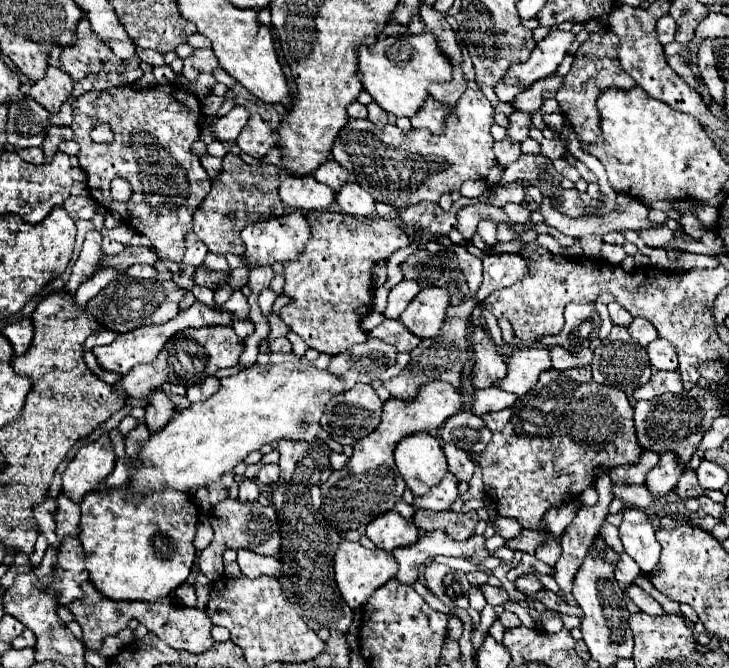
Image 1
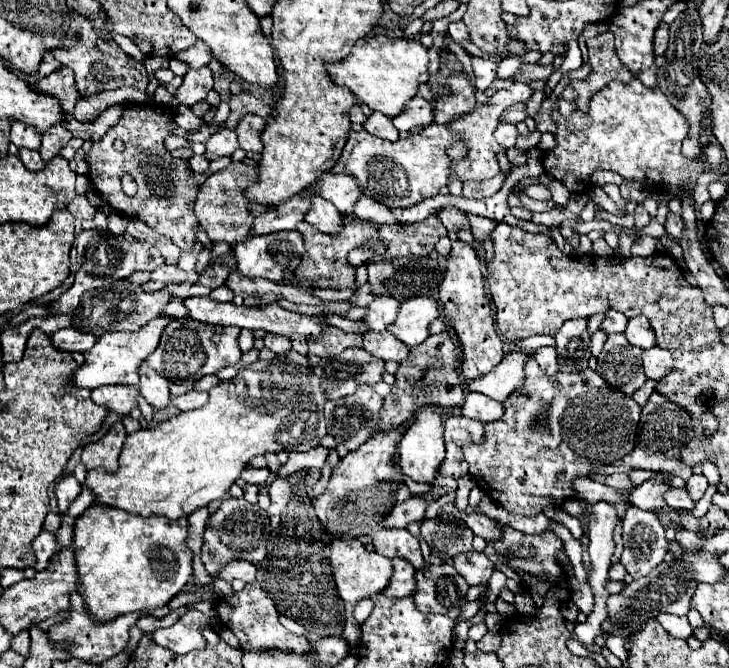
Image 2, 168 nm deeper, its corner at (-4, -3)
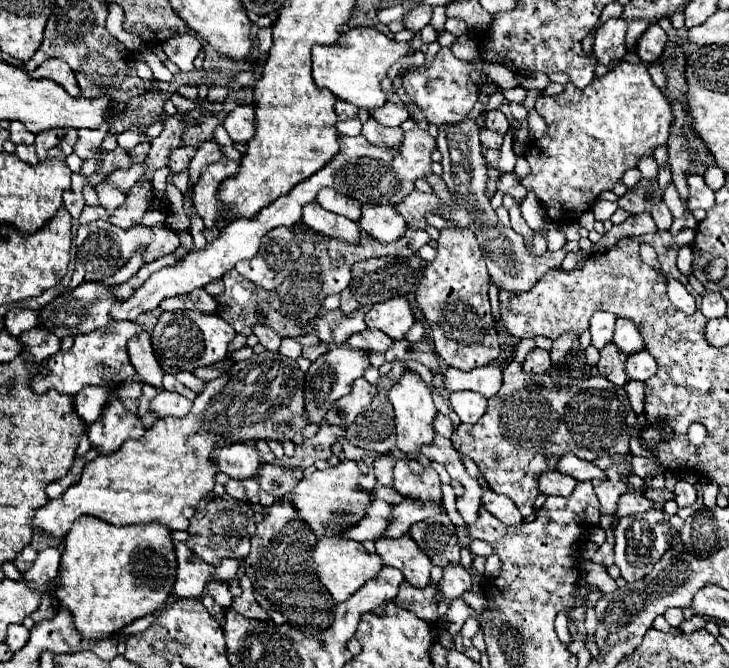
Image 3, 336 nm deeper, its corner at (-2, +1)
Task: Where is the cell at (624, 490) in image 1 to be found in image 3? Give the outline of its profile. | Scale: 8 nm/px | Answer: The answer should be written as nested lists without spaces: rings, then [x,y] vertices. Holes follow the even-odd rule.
[[[546,471],[540,477],[540,493],[544,495],[570,495],[574,487],[578,485],[576,479],[570,479],[570,475],[562,475],[560,471]]]

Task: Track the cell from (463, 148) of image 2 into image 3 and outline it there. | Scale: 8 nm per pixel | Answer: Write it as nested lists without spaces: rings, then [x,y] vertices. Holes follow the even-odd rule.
[[[468,115],[462,123],[454,123],[454,125],[444,123],[440,127],[436,143],[442,153],[442,167],[444,167],[442,179],[454,199],[454,209],[440,207],[438,215],[454,221],[458,227],[466,227],[476,233],[478,243],[484,251],[488,273],[498,289],[508,289],[512,293],[528,291],[546,271],[560,267],[566,251],[560,249],[556,253],[544,253],[542,257],[534,257],[528,253],[522,235],[500,235],[500,223],[498,223],[496,211],[490,207],[490,199],[486,197],[488,169],[486,169],[484,157],[480,153],[478,135],[480,135],[480,129],[478,129],[476,121],[470,119]]]

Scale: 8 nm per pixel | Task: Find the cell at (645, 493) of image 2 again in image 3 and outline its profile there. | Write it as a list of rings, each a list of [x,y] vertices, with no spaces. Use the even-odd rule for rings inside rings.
[[[628,491],[626,495],[622,495],[622,499],[618,501],[618,511],[616,517],[626,517],[626,515],[636,515],[642,513],[646,509],[650,509],[654,503],[648,501],[644,497],[642,491]]]

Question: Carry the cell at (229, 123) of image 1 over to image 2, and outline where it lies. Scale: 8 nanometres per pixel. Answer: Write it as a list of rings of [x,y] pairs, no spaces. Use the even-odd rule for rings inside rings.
[[[220,129],[218,133],[214,133],[208,141],[206,141],[206,153],[204,157],[208,161],[220,159],[220,157],[230,157],[234,151],[238,149],[238,139],[234,129]]]

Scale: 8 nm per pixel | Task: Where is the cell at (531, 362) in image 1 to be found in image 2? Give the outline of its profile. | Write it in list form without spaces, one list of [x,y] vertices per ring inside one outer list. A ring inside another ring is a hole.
[[[508,353],[488,375],[478,379],[464,379],[464,387],[468,391],[484,393],[494,401],[504,401],[512,393],[512,389],[524,383],[522,369],[528,357],[528,353]]]

